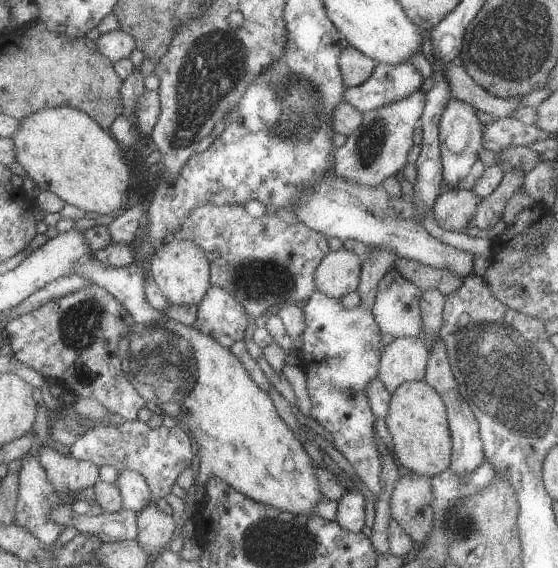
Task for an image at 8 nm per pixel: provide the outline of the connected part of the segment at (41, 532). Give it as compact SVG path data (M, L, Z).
M30 453L25 455L20 473L20 495L16 508L16 519L21 526L28 528L39 540L42 540L46 545L53 545L59 541L59 536L63 534L65 527L60 525L54 518L54 511L63 505L71 505L77 500L83 499L83 492L69 493L64 495L60 493L52 480L48 477L48 472L44 465L41 464L39 456L32 456Z

